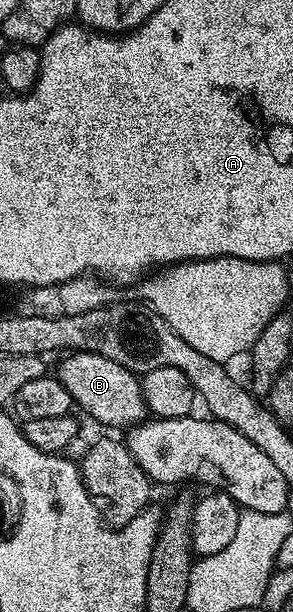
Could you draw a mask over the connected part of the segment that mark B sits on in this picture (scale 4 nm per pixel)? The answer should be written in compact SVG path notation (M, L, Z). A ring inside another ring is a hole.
M91 351L66 353L61 359L62 364L56 370L56 378L68 389L77 410L91 415L96 422L103 423L106 427L122 427L121 429L129 429L147 418L146 398L142 396L142 385L135 372Z

